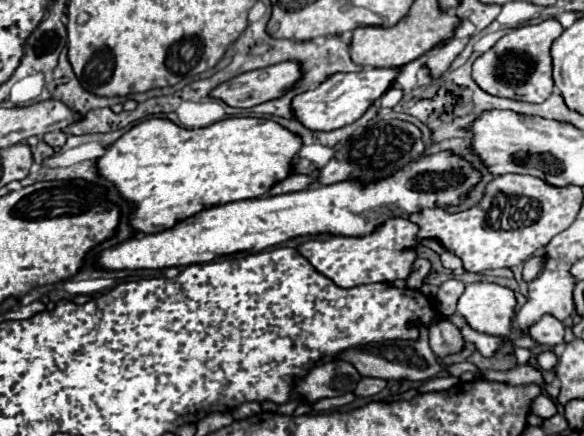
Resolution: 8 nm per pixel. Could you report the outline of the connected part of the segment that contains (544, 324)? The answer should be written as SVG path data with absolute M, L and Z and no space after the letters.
M542 316L536 324L528 328L528 336L546 346L558 346L564 340L564 324L552 316Z

